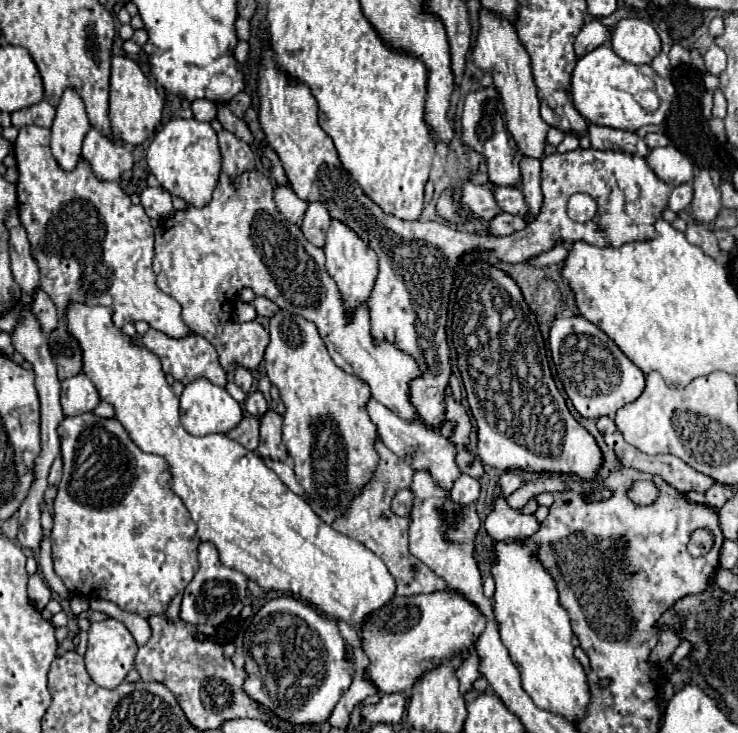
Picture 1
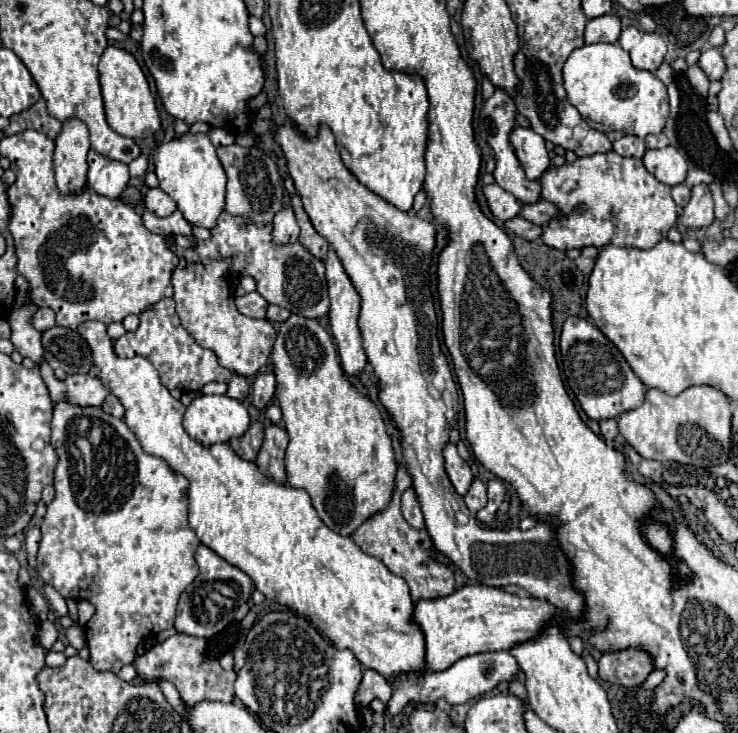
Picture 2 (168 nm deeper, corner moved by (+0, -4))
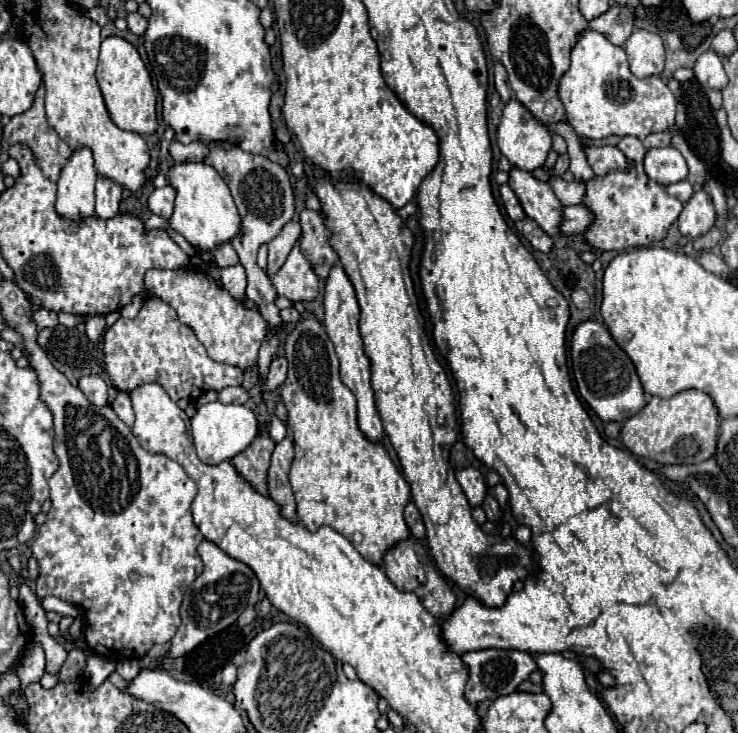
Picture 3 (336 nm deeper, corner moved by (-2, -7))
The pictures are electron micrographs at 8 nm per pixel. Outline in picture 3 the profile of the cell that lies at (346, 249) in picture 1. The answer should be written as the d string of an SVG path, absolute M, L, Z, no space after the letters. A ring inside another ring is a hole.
M336 263L330 269L330 275L326 279L326 287L324 287L324 327L326 333L330 337L330 341L336 347L336 355L340 359L340 377L342 383L354 393L356 401L358 401L358 427L362 429L362 433L370 439L370 441L382 441L382 419L376 411L374 405L374 391L370 385L370 361L364 355L364 347L362 347L362 339L358 333L358 319L360 319L360 307L356 301L356 293L354 287L350 283L350 279L346 277L344 269L340 263Z

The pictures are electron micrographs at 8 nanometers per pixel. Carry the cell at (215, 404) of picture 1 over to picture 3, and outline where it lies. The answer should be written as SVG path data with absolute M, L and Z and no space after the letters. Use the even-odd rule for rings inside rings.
M220 401L206 403L196 409L196 415L192 417L192 437L194 447L202 463L216 465L220 461L232 459L234 455L242 453L258 435L258 421L256 415L244 407L244 405L222 405Z

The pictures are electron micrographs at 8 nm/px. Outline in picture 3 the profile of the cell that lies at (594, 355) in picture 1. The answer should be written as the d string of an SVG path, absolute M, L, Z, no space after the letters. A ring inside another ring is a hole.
M598 321L580 323L574 329L570 353L572 353L572 373L578 385L578 393L602 421L624 423L646 405L644 389L640 385L640 379L636 375L630 357L616 345L604 323Z

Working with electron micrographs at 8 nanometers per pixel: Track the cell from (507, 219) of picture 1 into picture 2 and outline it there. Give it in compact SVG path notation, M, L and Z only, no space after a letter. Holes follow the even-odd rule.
M520 216L508 220L508 222L506 222L506 228L508 228L510 232L514 232L516 236L526 238L526 240L530 240L530 242L532 242L532 240L538 240L538 238L542 236L542 228L540 228L540 226L532 224L532 222L528 222L528 220L520 218Z

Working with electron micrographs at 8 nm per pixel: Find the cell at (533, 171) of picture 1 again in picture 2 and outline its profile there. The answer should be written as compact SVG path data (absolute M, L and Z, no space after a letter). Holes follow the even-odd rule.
M516 126L510 132L510 144L512 144L520 164L524 166L526 176L530 180L542 178L542 174L548 170L548 164L550 164L546 140L540 134L536 134L532 128Z

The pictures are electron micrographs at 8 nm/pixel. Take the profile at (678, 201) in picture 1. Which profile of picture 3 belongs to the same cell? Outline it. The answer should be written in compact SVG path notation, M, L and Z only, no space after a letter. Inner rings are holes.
M678 181L678 183L672 183L672 185L668 185L668 187L666 187L666 191L668 191L672 197L676 197L678 201L686 203L686 201L692 197L692 193L694 193L694 187L692 187L688 181Z

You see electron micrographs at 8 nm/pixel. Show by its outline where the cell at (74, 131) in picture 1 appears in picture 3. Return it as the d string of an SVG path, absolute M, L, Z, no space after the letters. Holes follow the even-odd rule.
M88 147L74 149L58 179L56 211L60 217L86 219L94 215L96 175L92 151Z

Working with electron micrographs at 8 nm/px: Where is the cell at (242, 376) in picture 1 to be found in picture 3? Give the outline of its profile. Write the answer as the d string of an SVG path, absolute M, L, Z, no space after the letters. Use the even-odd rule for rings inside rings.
M238 385L238 387L226 387L218 393L220 403L246 403L248 401L248 391Z

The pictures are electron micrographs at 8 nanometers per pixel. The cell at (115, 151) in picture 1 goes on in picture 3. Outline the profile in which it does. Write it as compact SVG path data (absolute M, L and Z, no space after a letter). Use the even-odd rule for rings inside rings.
M104 175L96 179L96 217L110 219L118 213L122 201L122 187Z

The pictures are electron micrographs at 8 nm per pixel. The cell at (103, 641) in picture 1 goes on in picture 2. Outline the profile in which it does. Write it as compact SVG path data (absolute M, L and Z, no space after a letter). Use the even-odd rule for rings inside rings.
M60 400L54 406L54 418L52 418L52 446L58 456L58 466L54 470L54 500L48 504L46 516L42 520L40 532L40 548L38 548L38 574L42 580L50 586L54 586L64 598L74 598L74 600L88 600L96 612L86 624L86 644L90 650L90 662L96 670L112 670L118 672L124 664L132 664L136 658L136 646L152 636L156 636L162 630L168 630L174 626L174 614L176 614L176 604L184 588L198 576L198 564L194 560L194 552L200 546L198 536L192 532L188 526L188 480L174 472L162 458L150 456L142 450L140 442L136 440L136 434L126 426L124 420L114 418L106 414L102 408L94 406L76 406L70 404L68 400Z

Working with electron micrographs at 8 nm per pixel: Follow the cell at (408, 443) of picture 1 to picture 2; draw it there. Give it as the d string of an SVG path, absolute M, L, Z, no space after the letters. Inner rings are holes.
M448 444L444 448L444 460L446 460L446 472L448 472L448 478L452 482L452 486L456 488L458 494L466 494L474 476L470 472L470 466L460 458L458 450L454 444Z

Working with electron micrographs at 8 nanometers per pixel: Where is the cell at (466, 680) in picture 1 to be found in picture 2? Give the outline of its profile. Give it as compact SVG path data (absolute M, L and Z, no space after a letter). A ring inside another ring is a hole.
M508 650L464 656L442 672L428 672L424 678L414 678L414 680L408 680L408 682L402 682L402 684L394 686L394 692L392 692L390 702L386 704L386 710L392 716L396 716L412 700L416 700L416 702L436 702L436 700L444 698L448 704L464 704L468 700L474 700L474 698L480 698L480 696L492 692L500 682L512 680L516 676L516 672L518 672L518 662Z

